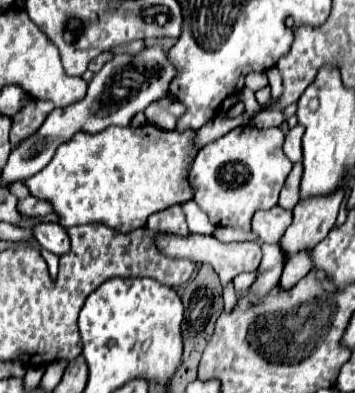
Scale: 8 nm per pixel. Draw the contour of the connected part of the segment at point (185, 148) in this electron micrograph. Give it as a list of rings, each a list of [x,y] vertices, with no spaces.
[[[155,125],[143,127],[109,127],[101,135],[75,135],[73,141],[63,143],[57,149],[53,161],[41,169],[37,175],[29,177],[25,187],[29,193],[41,201],[47,201],[53,207],[53,213],[59,217],[61,227],[85,225],[85,223],[103,223],[113,227],[119,233],[131,233],[143,227],[149,215],[169,209],[173,205],[181,205],[193,199],[195,187],[189,179],[191,163],[199,153],[195,145],[195,131],[163,131]]]

